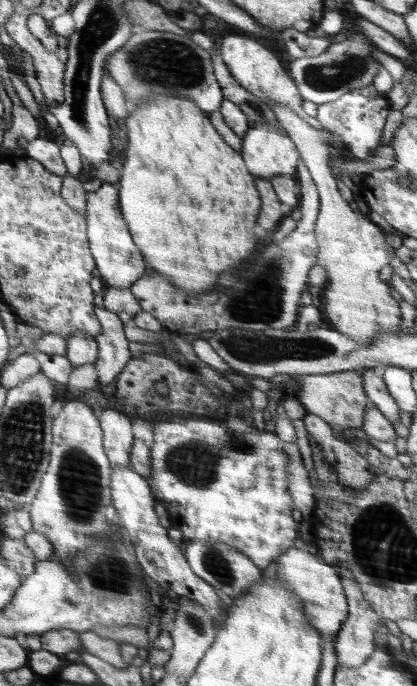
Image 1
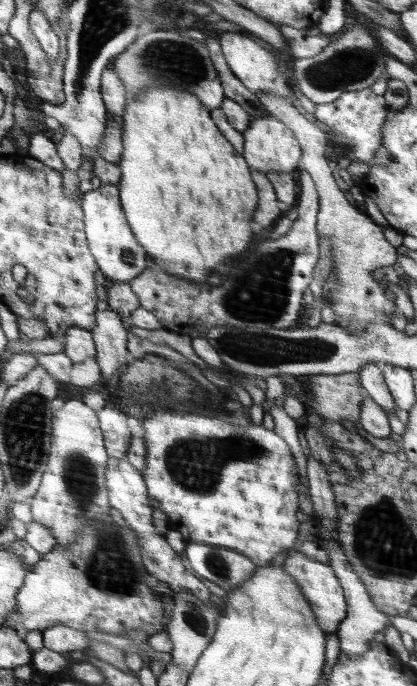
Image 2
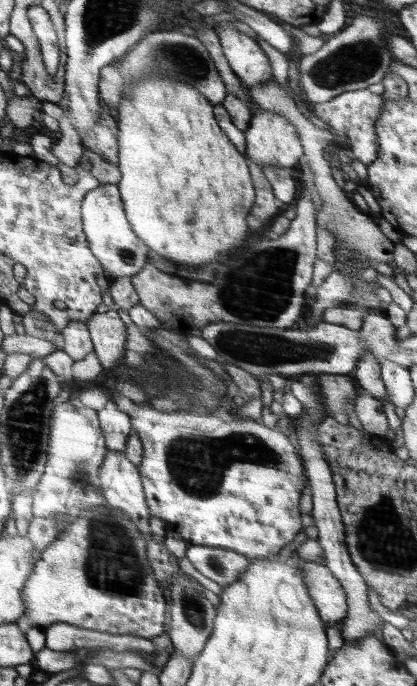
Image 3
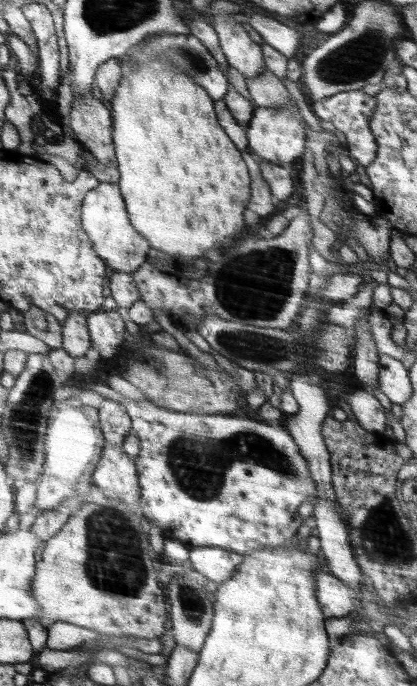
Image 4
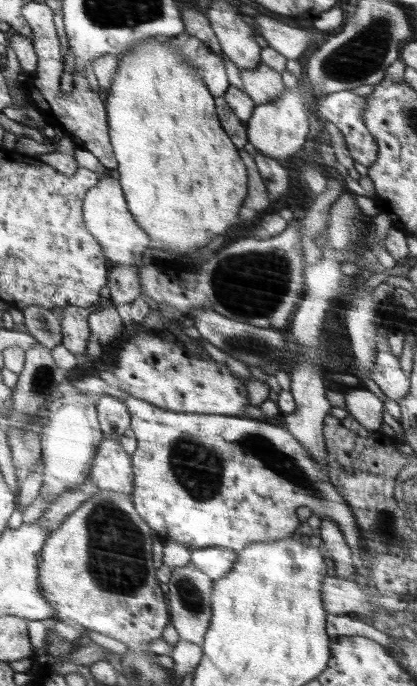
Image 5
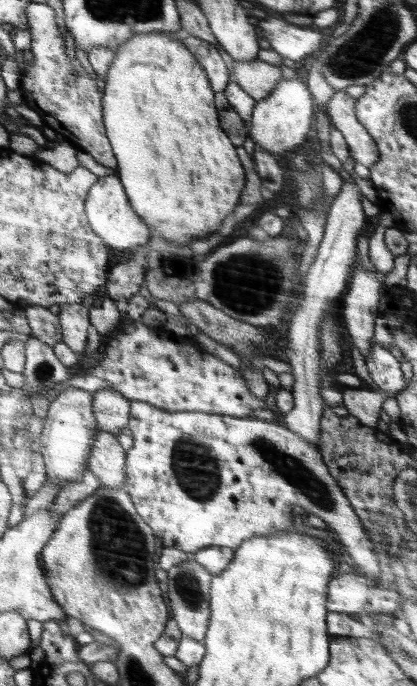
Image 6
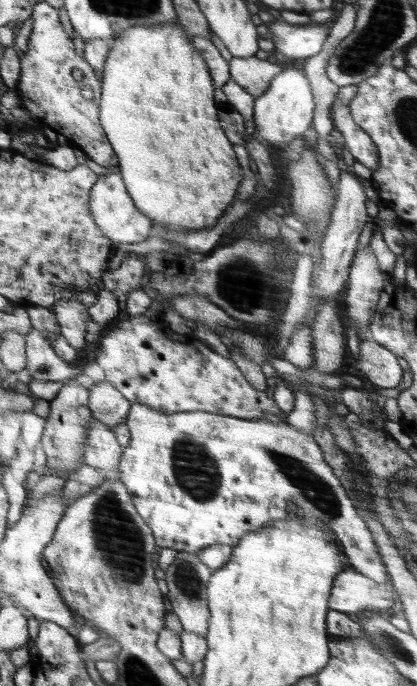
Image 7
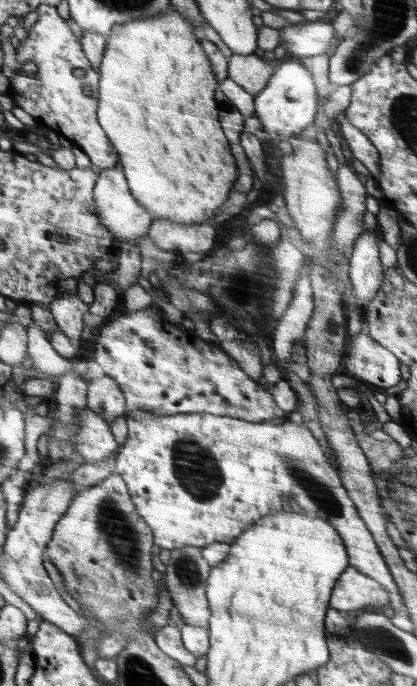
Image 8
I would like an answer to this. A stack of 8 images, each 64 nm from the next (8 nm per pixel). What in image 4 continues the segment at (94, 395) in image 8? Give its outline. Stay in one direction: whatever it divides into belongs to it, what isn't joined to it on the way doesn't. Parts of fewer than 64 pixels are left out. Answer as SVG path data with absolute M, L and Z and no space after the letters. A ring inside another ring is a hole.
M107 398L101 408L101 427L107 443L124 446L126 435L131 432L131 418L122 403Z

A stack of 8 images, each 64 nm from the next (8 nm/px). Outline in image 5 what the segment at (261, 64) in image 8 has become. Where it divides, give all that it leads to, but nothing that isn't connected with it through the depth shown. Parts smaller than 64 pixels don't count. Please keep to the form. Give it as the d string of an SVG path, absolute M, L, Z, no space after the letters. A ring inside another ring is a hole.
M264 63L254 69L240 69L240 80L256 105L274 101L285 89L281 74Z

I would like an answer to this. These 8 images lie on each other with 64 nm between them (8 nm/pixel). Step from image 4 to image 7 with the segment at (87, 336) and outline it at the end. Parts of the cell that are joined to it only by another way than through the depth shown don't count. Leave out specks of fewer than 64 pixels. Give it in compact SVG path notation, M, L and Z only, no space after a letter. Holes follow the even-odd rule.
M78 298L58 302L53 310L58 315L63 328L63 335L78 350L84 348L86 346L86 333L89 334L91 318L88 306Z

